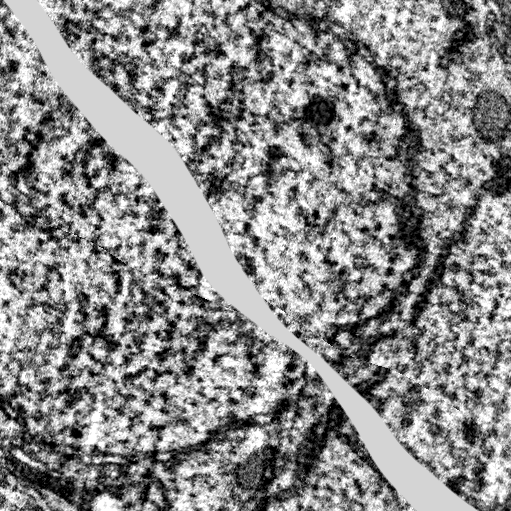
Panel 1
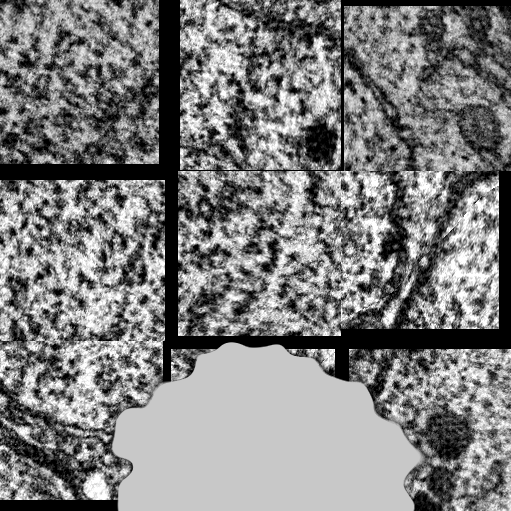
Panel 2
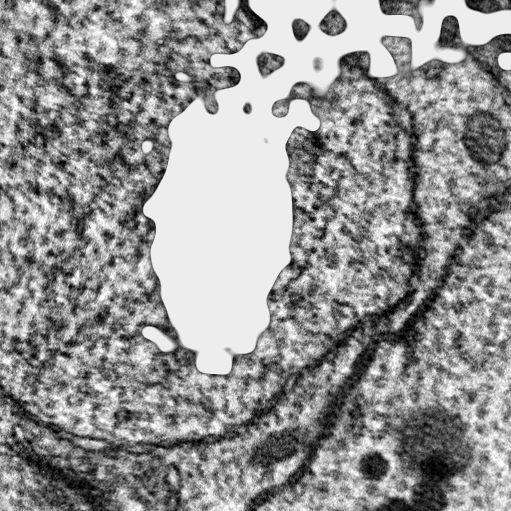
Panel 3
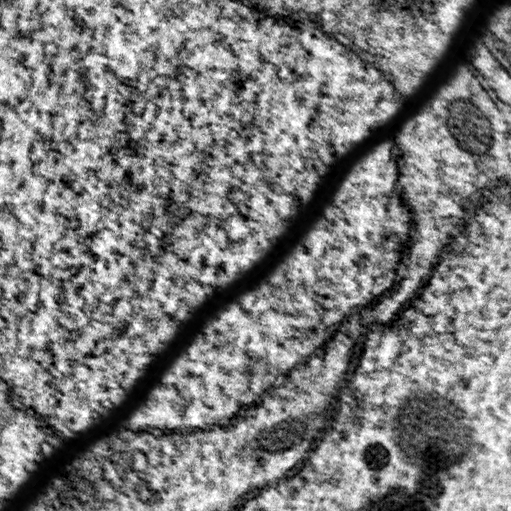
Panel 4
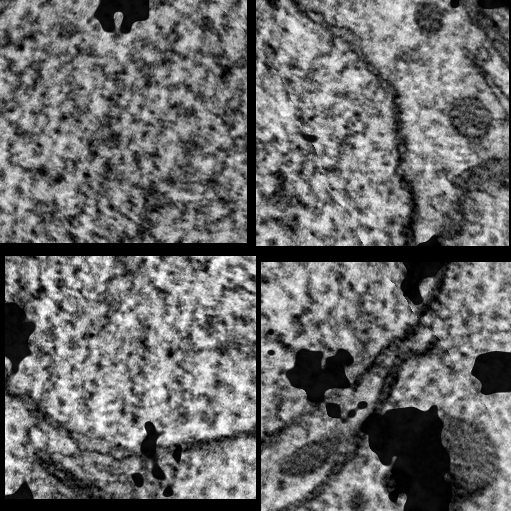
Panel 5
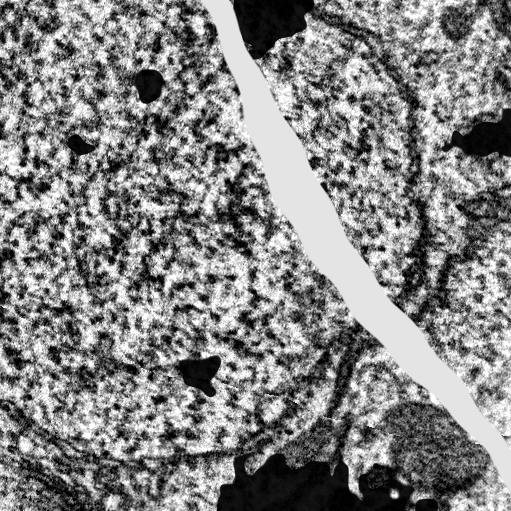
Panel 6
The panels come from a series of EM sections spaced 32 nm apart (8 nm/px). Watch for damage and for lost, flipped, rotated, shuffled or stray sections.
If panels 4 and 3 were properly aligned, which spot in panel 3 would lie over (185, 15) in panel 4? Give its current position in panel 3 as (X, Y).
(177, 4)

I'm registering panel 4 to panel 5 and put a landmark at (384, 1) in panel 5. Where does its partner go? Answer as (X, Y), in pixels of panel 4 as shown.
(426, 38)

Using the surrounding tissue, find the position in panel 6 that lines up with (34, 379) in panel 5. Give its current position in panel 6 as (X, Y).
(16, 386)

